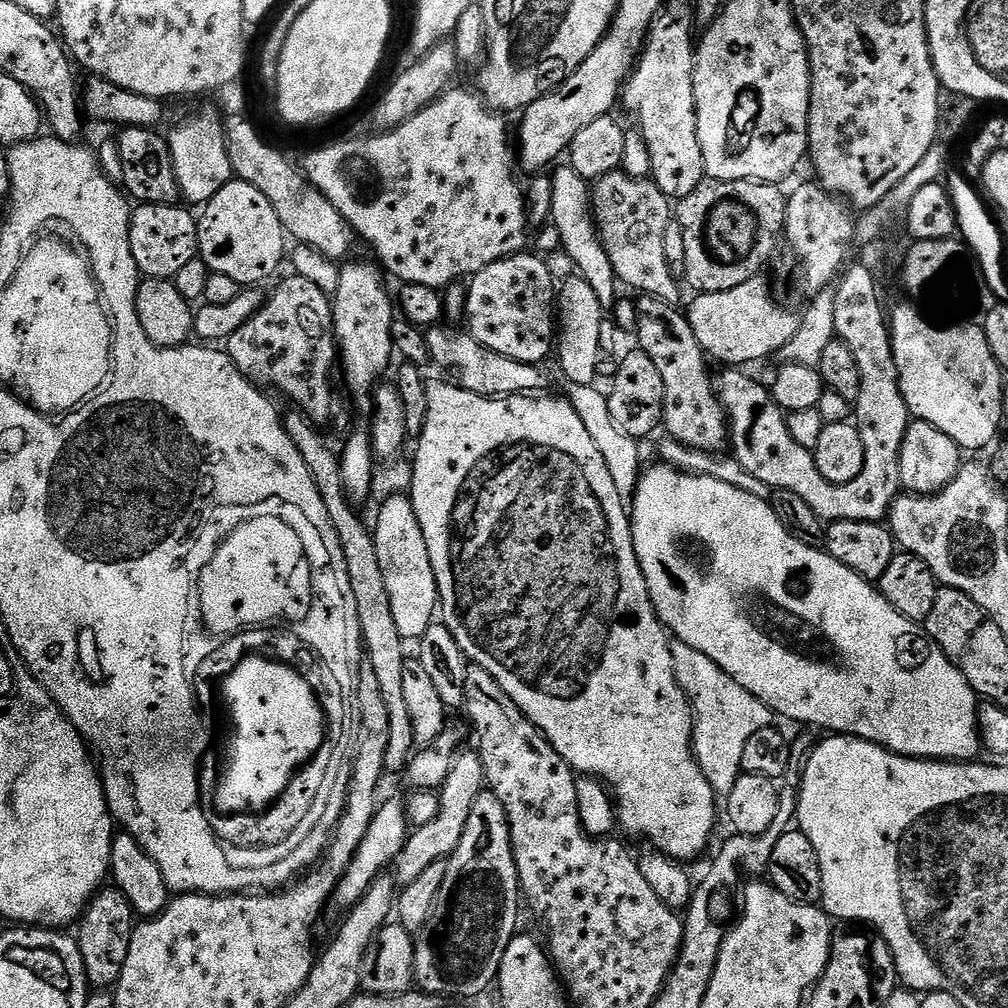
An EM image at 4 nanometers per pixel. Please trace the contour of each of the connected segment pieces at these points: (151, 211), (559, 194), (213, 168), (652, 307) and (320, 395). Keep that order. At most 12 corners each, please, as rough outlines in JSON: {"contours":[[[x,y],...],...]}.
{"contours":[[[187,207],[131,209],[141,277],[172,280],[200,251]],[[557,167],[551,227],[600,305],[618,303],[592,190],[578,170]],[[188,116],[168,149],[181,197],[203,206],[234,173],[226,124]],[[635,301],[639,351],[662,374],[663,431],[720,454],[730,423],[687,315]],[[289,275],[226,342],[313,422],[332,412],[329,293]]]}

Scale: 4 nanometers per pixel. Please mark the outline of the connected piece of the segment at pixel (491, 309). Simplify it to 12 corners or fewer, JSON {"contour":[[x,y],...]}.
{"contour":[[539,255],[471,277],[467,331],[506,358],[554,352],[558,284]]}

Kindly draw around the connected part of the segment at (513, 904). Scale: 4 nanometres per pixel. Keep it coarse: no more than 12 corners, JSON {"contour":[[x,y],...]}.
{"contour":[[481,792],[414,936],[414,984],[480,996],[522,904],[508,815]]}

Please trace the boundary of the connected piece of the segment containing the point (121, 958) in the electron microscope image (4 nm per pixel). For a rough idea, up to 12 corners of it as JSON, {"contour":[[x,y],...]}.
{"contour":[[114,886],[89,901],[76,934],[89,985],[119,980],[136,915]]}

